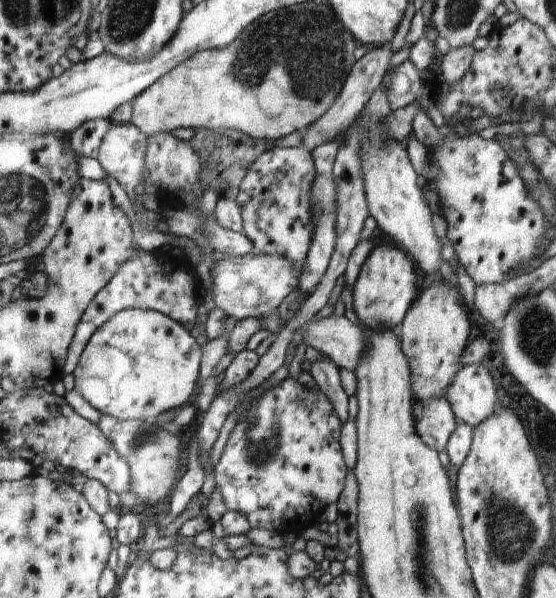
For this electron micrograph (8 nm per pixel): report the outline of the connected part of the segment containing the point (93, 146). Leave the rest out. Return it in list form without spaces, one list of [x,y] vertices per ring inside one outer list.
[[[97,118],[84,121],[74,129],[67,137],[76,155],[96,158],[101,140],[112,124],[111,120]]]

